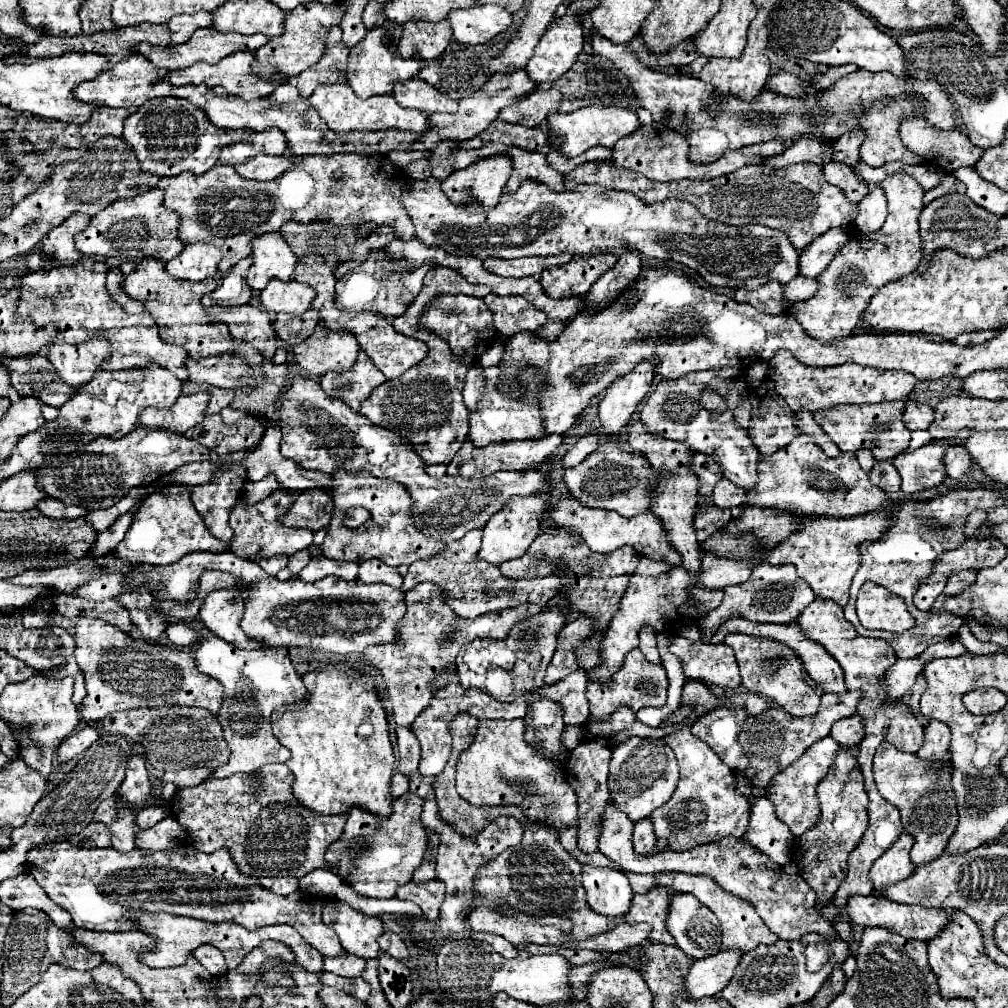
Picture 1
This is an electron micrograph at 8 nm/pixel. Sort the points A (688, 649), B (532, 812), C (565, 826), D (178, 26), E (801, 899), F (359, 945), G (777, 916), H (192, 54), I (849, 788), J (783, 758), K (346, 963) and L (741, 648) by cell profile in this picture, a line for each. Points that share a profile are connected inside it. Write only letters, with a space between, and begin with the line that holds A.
A
B C
D
E G
F
H
I
J
K
L

